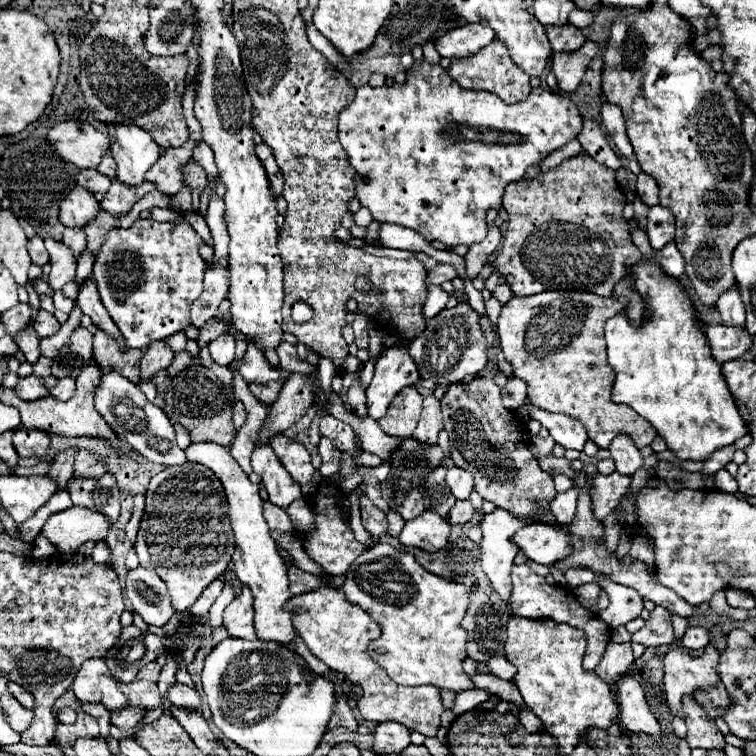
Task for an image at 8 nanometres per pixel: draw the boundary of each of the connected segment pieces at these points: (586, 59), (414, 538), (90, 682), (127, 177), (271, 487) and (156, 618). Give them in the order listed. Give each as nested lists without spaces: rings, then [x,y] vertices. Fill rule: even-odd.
[[[585,42],[577,52],[569,52],[569,54],[559,52],[559,54],[555,54],[551,70],[557,76],[557,84],[559,84],[561,92],[573,92],[579,86],[587,64],[591,62],[591,58],[597,52],[599,52],[599,44]]]
[[[423,512],[417,520],[409,520],[399,536],[403,546],[421,548],[425,552],[439,552],[445,548],[447,538],[451,534],[451,524],[437,516],[435,512]]]
[[[87,660],[77,672],[73,682],[73,692],[79,702],[103,704],[109,712],[117,712],[129,706],[125,694],[119,692],[117,682],[113,680],[109,668],[103,660]]]
[[[111,124],[111,134],[117,144],[113,144],[113,158],[117,162],[115,178],[125,186],[139,186],[145,172],[157,162],[159,146],[153,138],[137,126],[115,126]]]
[[[255,448],[251,456],[253,472],[261,476],[261,482],[269,494],[269,502],[287,510],[289,504],[301,498],[301,488],[289,480],[289,474],[281,464],[277,464],[277,456],[273,456],[271,448]]]
[[[139,566],[127,572],[125,594],[133,610],[151,626],[165,626],[175,614],[167,584],[153,570]]]

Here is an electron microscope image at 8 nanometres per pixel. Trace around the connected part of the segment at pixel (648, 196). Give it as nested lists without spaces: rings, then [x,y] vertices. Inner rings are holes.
[[[643,172],[637,176],[637,196],[639,196],[647,206],[659,204],[659,188],[657,188],[657,182],[653,180],[653,176],[643,174]]]

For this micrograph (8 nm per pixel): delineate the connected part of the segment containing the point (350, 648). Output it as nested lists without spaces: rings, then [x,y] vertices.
[[[317,588],[313,592],[305,592],[301,596],[291,598],[285,604],[287,610],[305,608],[305,612],[295,614],[295,628],[299,636],[305,640],[309,650],[323,660],[331,670],[345,674],[353,684],[363,688],[363,698],[357,700],[357,708],[363,720],[371,722],[387,722],[395,720],[409,730],[415,730],[423,736],[435,736],[439,730],[439,716],[443,714],[443,704],[437,688],[405,688],[393,684],[389,676],[381,670],[381,666],[369,654],[369,642],[381,636],[379,624],[371,620],[367,612],[349,604],[345,594],[337,588]]]

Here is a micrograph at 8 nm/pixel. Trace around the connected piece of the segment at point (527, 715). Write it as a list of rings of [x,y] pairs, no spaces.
[[[525,706],[519,711],[519,722],[529,730],[529,732],[543,732],[543,724],[541,720],[535,716],[532,710]]]

